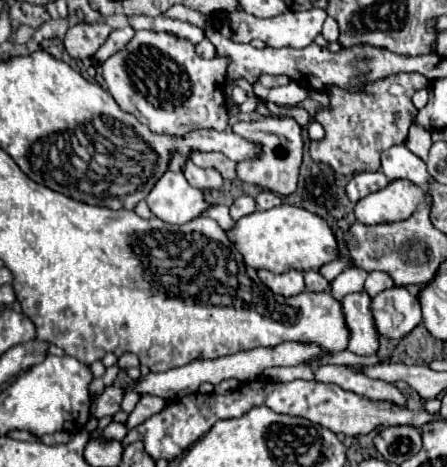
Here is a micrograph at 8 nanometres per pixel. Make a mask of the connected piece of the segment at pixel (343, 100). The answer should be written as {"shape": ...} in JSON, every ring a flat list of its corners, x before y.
{"shape":[[398,73,386,79,376,79,374,83,368,81,354,93,342,87,330,87,326,91,330,107,322,107,314,115,314,119,324,127,326,137,310,145,310,157,316,163,330,165,342,175,378,171,382,151,396,143,404,143,410,121,416,117,412,95,422,87,428,87,428,79,418,73]]}

